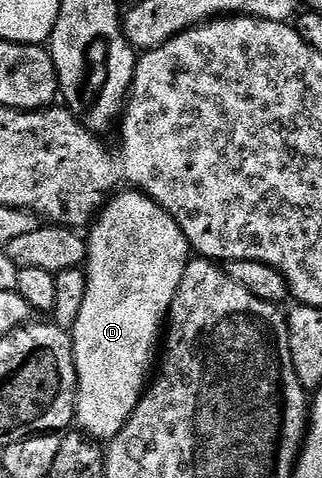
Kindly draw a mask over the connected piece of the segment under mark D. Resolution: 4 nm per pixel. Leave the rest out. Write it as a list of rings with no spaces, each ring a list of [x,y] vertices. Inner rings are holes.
[[[124,189],[113,194],[91,224],[86,238],[86,302],[82,304],[82,313],[78,313],[78,321],[70,328],[78,377],[75,422],[80,423],[80,429],[93,440],[111,441],[134,413],[150,382],[162,328],[190,262],[190,248],[186,233],[182,233],[178,221],[174,221],[174,217],[149,195],[135,189]]]

